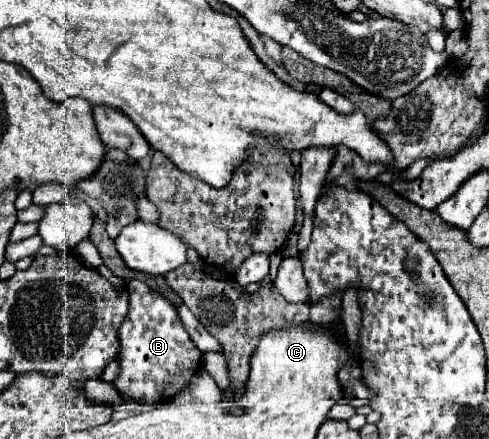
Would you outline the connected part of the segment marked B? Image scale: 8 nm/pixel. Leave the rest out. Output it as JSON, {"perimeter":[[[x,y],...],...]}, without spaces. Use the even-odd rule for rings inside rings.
{"perimeter":[[[130,280],[126,290],[128,312],[118,330],[120,352],[116,360],[120,362],[120,372],[114,380],[114,388],[126,400],[158,406],[170,402],[190,384],[190,378],[200,368],[202,352],[190,340],[188,332],[178,320],[176,308],[166,298],[140,280]]]}

